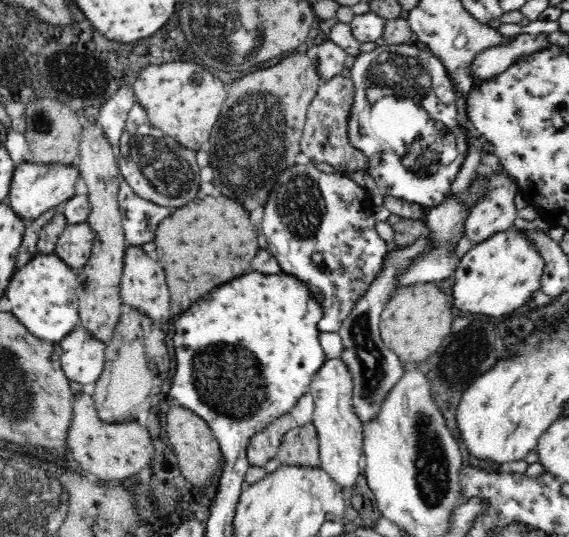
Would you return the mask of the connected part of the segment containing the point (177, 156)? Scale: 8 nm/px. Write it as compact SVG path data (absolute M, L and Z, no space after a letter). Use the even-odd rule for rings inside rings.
M138 102L128 110L122 127L118 142L118 172L135 195L171 210L197 199L202 168L195 161L194 150L153 126Z

